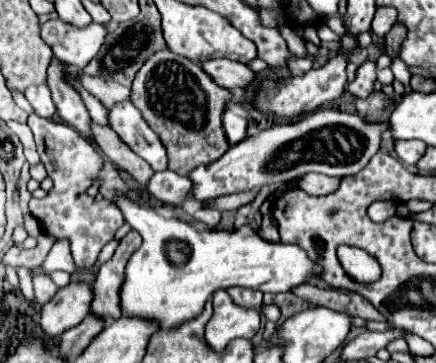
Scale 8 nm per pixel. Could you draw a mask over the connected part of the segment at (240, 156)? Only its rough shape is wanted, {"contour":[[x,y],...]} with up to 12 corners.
{"contour":[[316,110],[234,144],[194,198],[360,172],[384,126]]}

